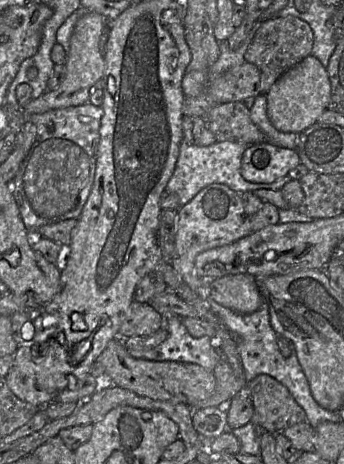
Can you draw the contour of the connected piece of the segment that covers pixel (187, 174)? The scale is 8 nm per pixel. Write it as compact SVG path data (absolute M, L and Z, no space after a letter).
M182 140L175 169L165 191L175 193L181 206L187 204L203 188L211 184L224 184L239 194L256 191L253 183L246 181L241 174L242 157L248 146L249 144L229 141L216 141L209 146L200 146Z

